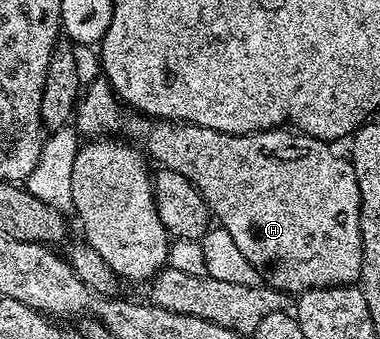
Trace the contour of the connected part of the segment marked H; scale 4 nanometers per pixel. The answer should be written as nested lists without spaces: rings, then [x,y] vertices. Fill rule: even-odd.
[[[98,76],[85,86],[77,99],[74,109],[73,125],[80,135],[88,139],[95,140],[100,136],[118,136],[131,144],[138,144],[152,159],[159,161],[158,165],[165,170],[181,172],[185,180],[192,182],[203,194],[203,199],[207,202],[208,211],[212,215],[219,217],[218,225],[228,230],[229,235],[233,236],[233,241],[241,250],[245,259],[255,266],[262,273],[270,285],[276,290],[284,292],[302,292],[304,290],[314,290],[316,286],[349,286],[360,281],[363,272],[363,241],[361,240],[361,224],[359,223],[359,189],[357,188],[357,176],[350,161],[338,158],[331,151],[332,147],[319,138],[314,138],[304,134],[295,128],[276,128],[274,130],[258,130],[252,134],[226,134],[217,132],[213,128],[195,126],[192,122],[180,122],[178,120],[156,120],[126,104],[119,95],[115,93],[110,82],[106,77]]]

